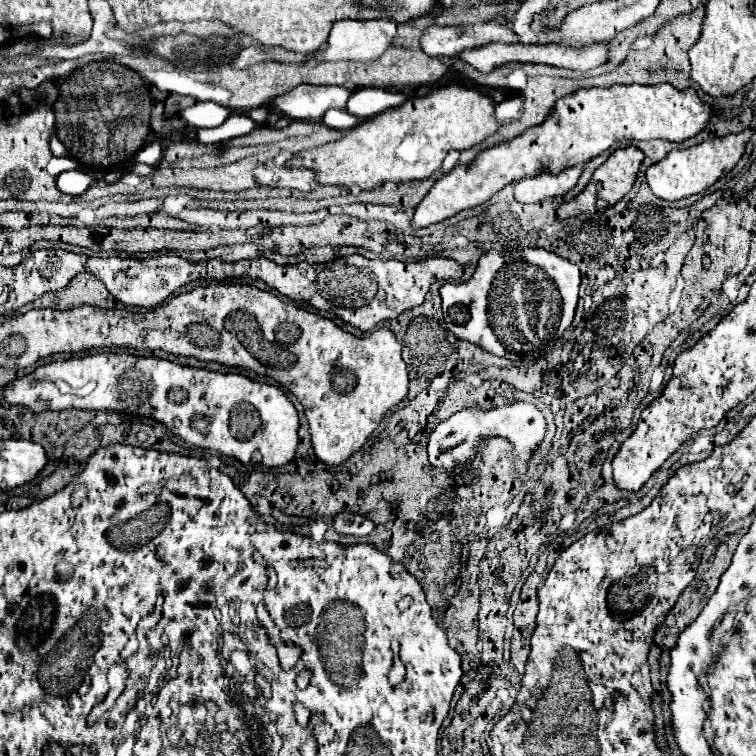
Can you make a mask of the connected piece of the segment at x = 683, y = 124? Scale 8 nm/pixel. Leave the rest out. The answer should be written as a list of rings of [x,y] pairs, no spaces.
[[[612,85],[608,89],[580,89],[568,95],[568,99],[560,99],[560,103],[556,103],[548,123],[532,127],[512,141],[490,147],[470,165],[456,165],[450,173],[440,177],[416,207],[410,227],[422,229],[440,223],[464,209],[486,203],[512,181],[536,175],[542,169],[560,173],[598,157],[620,141],[664,139],[682,143],[696,137],[704,125],[710,123],[712,115],[714,109],[690,87],[682,91],[670,85]]]

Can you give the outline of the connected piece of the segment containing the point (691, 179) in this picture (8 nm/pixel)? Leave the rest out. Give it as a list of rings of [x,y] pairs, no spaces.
[[[746,129],[740,133],[730,133],[724,137],[708,139],[690,149],[670,151],[662,161],[658,161],[646,169],[646,181],[652,189],[652,193],[666,201],[678,201],[678,199],[702,193],[704,189],[714,185],[724,173],[728,173],[738,163],[738,159],[744,153],[744,145],[750,137],[752,137],[752,129]]]

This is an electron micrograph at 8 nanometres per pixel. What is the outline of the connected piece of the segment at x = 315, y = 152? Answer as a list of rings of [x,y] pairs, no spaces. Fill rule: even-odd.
[[[452,81],[444,87],[434,89],[426,97],[408,99],[400,107],[392,107],[384,113],[378,113],[378,115],[366,119],[364,123],[356,125],[354,129],[341,130],[343,136],[340,141],[300,151],[284,165],[314,169],[318,173],[320,183],[324,183],[324,185],[340,185],[340,187],[356,185],[362,191],[366,191],[366,189],[374,189],[388,181],[404,183],[404,181],[414,181],[414,179],[428,179],[436,169],[440,169],[448,151],[452,151],[452,149],[466,151],[474,145],[480,145],[486,137],[490,137],[498,131],[500,131],[500,123],[494,115],[494,101],[474,87],[468,87],[460,81]]]

